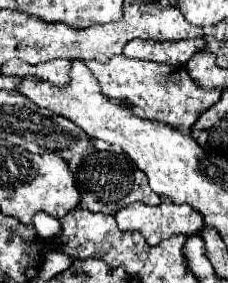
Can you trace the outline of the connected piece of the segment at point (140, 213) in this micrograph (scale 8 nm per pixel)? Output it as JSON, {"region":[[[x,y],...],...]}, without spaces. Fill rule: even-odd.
{"region":[[[135,202],[133,206],[119,210],[115,218],[117,224],[123,226],[123,230],[139,230],[149,242],[149,246],[177,234],[185,236],[197,234],[205,226],[197,210],[193,210],[189,204],[173,204],[173,202],[161,202],[159,206],[147,206]]]}

